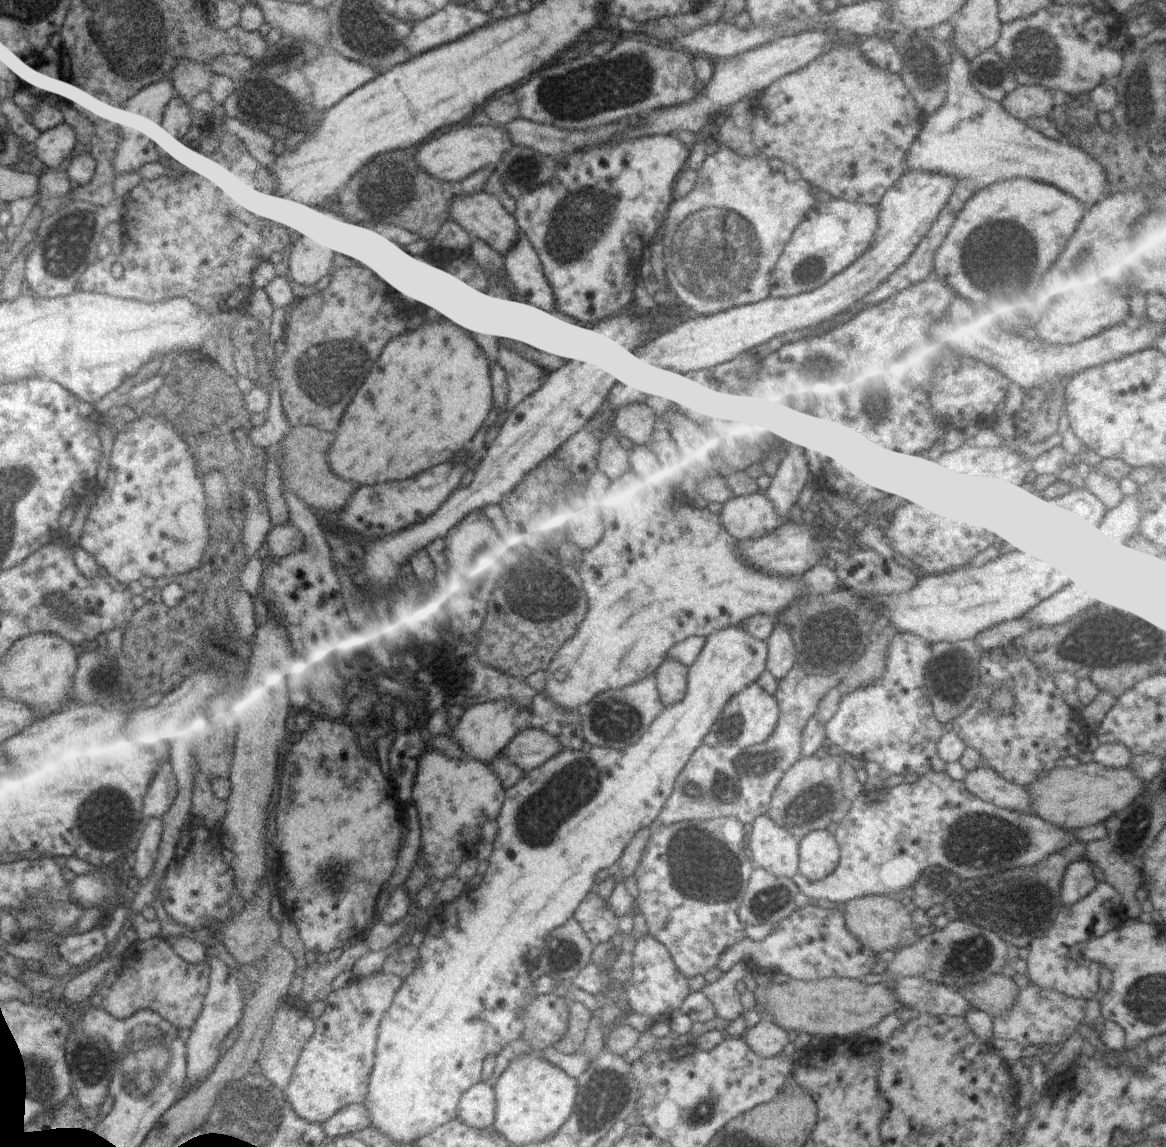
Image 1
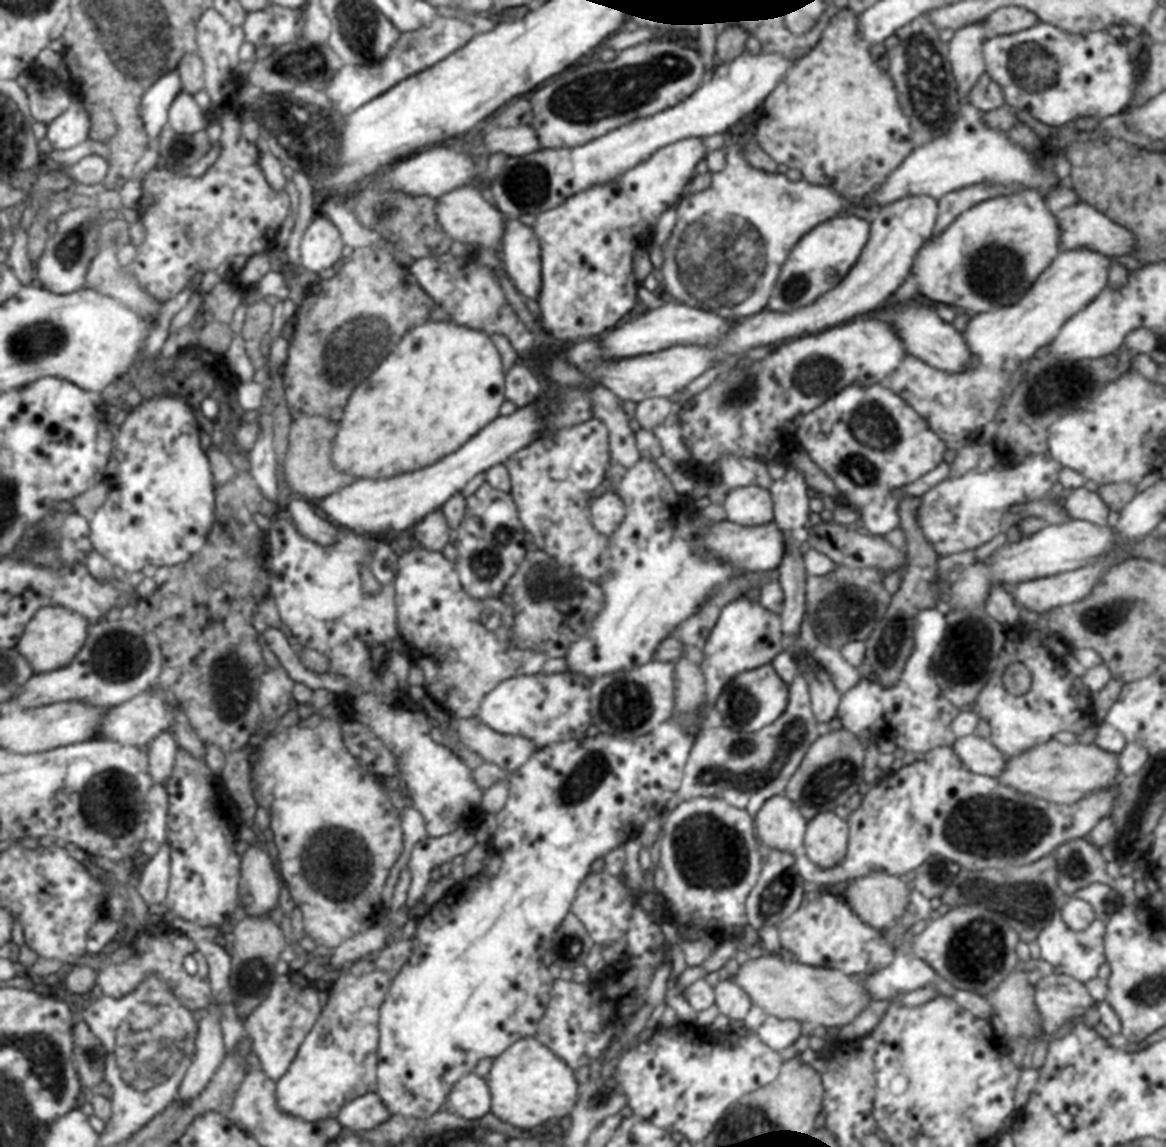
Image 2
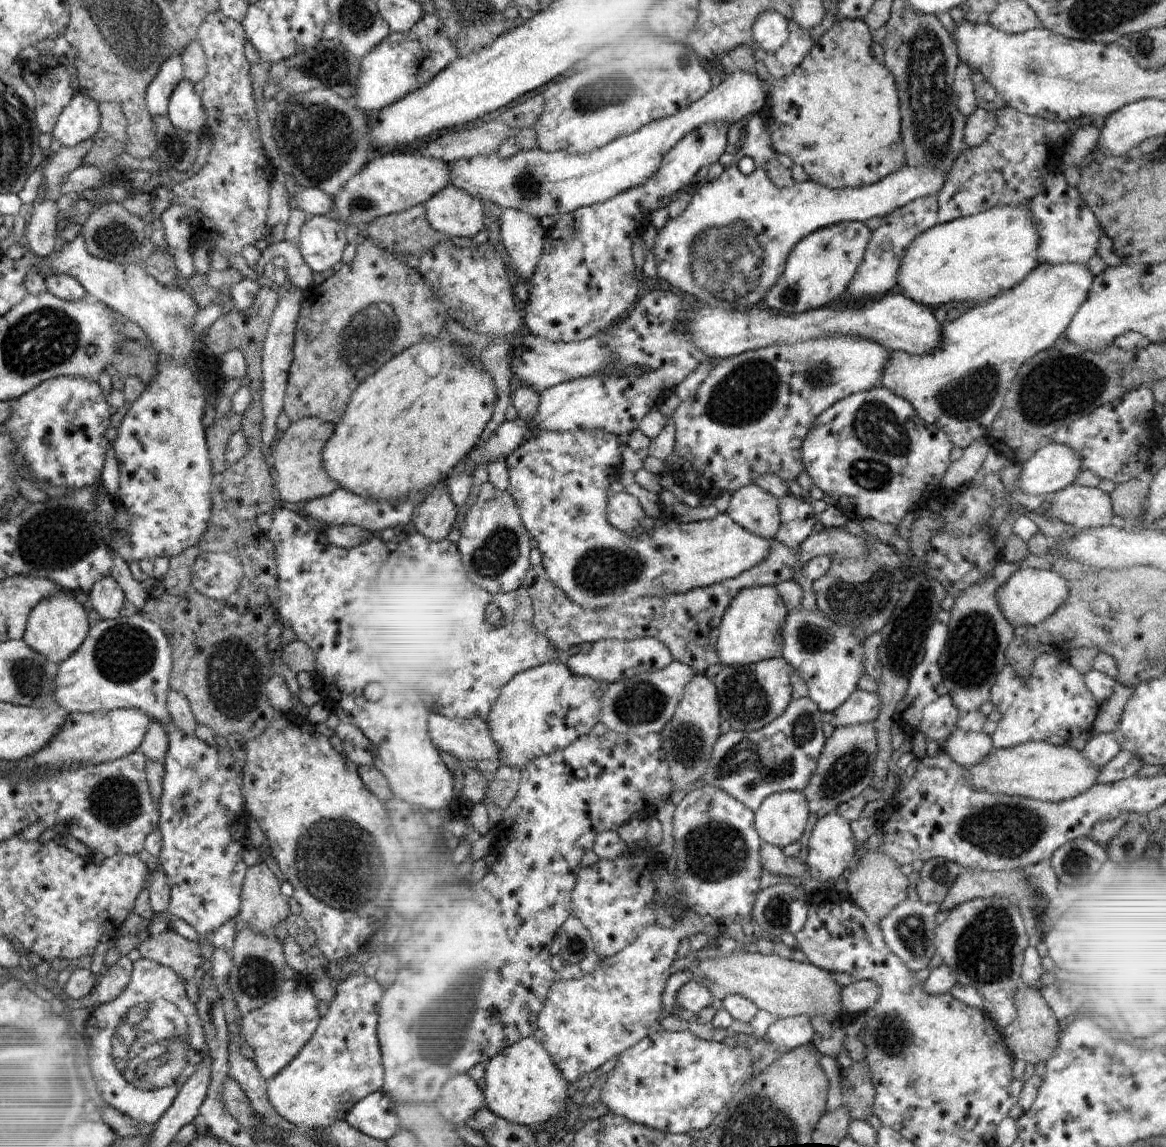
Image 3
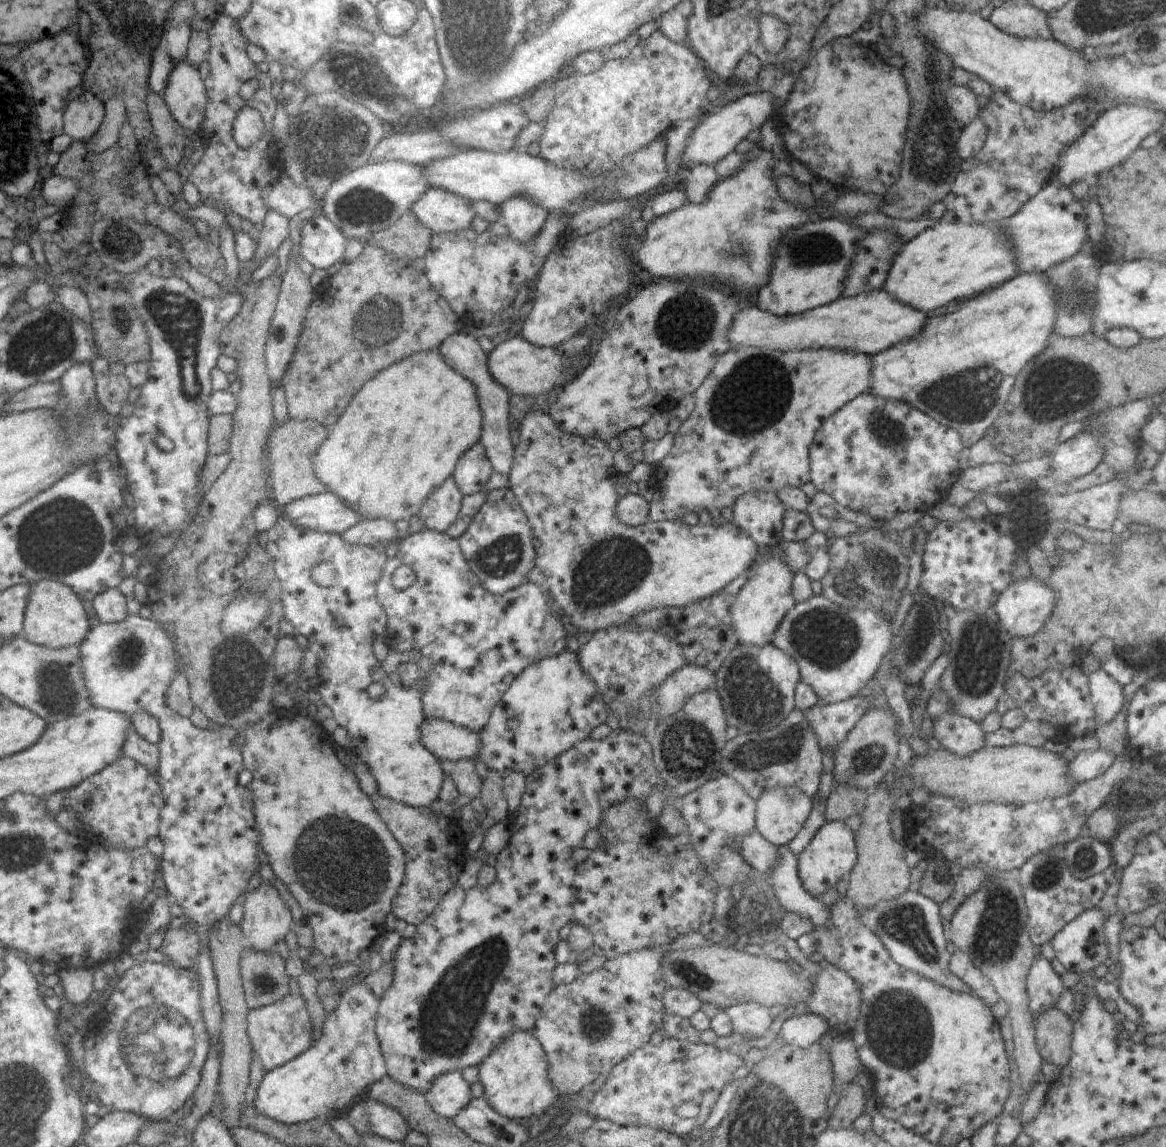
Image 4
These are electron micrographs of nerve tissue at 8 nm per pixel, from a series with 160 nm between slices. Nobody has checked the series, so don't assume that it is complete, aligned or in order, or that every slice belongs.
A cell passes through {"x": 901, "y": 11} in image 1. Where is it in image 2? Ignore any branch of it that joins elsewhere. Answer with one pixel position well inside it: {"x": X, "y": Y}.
{"x": 1123, "y": 0}

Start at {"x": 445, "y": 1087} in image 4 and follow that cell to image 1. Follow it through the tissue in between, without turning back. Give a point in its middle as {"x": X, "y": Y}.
{"x": 477, "y": 1109}

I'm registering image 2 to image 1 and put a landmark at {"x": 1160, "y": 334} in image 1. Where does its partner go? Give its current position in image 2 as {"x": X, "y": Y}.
{"x": 1146, "y": 356}

